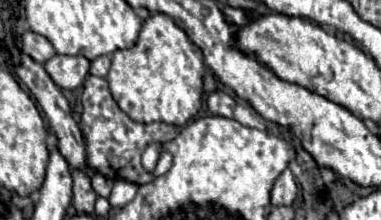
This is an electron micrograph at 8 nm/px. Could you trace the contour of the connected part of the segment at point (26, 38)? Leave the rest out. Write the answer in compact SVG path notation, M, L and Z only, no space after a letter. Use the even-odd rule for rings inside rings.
M27 31L23 35L23 51L29 57L33 57L37 63L49 61L49 57L53 57L53 53L55 53L53 45L45 37L41 37L37 33L31 33L31 31Z

